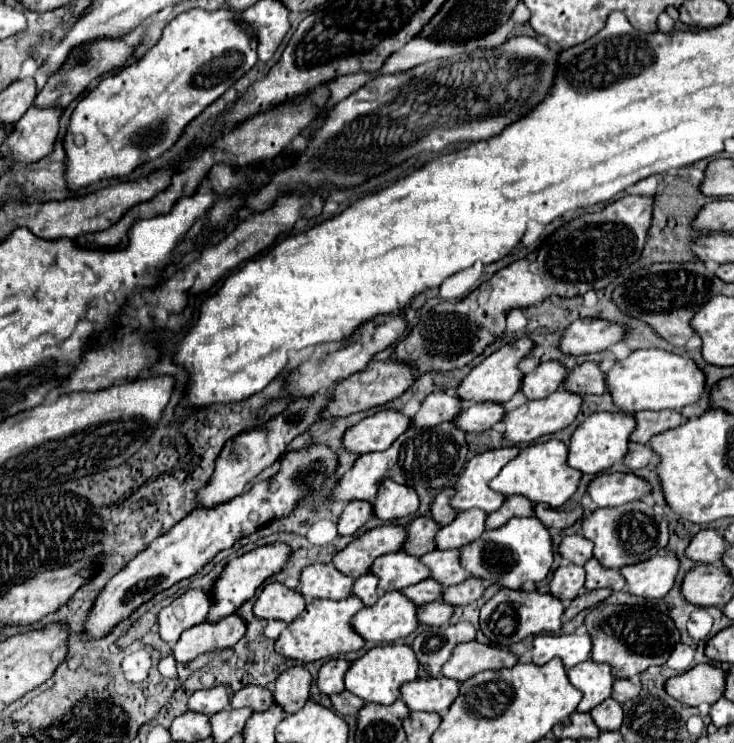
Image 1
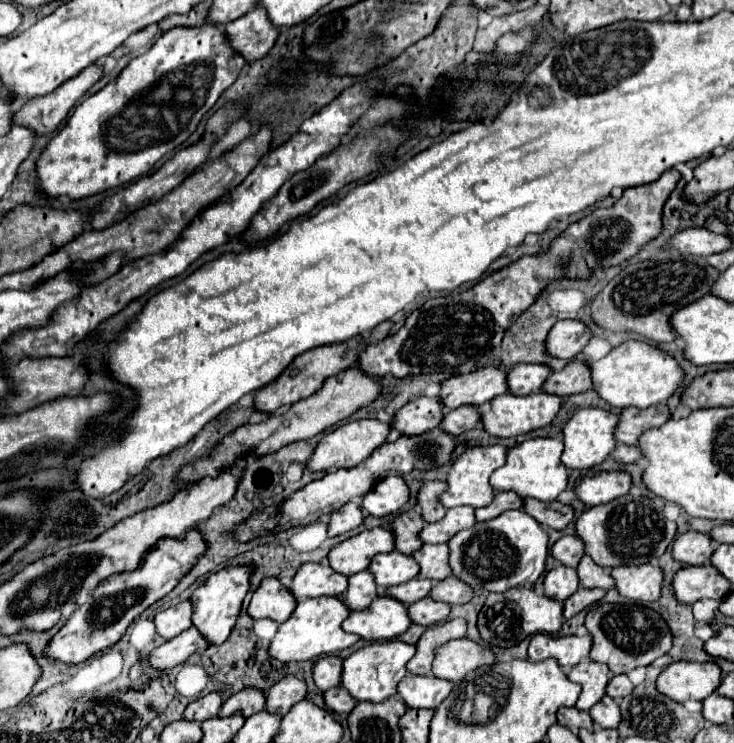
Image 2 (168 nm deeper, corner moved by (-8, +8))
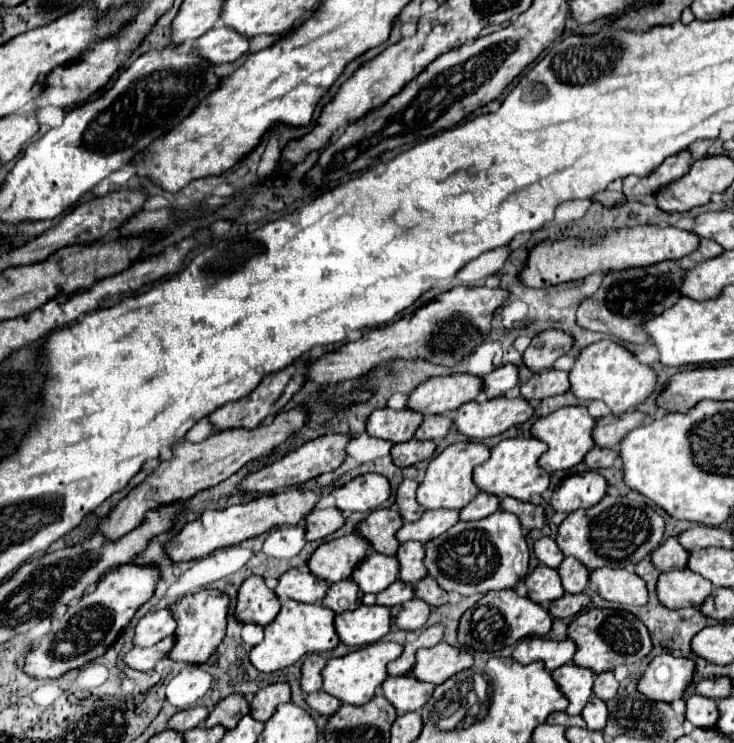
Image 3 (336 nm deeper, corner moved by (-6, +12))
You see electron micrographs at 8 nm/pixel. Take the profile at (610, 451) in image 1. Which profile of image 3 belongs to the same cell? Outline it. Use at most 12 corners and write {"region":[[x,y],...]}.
{"region":[[585,406],[539,418],[531,434],[549,450],[539,464],[567,470],[595,446]]}

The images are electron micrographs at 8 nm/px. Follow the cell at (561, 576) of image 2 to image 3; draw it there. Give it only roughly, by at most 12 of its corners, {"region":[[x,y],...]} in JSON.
{"region":[[539,564],[525,580],[533,602],[549,604],[565,590],[557,570]]}

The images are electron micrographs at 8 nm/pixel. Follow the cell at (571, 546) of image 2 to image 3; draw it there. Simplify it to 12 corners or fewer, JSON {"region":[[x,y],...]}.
{"region":[[541,538],[533,550],[541,564],[557,568],[563,552],[553,538]]}

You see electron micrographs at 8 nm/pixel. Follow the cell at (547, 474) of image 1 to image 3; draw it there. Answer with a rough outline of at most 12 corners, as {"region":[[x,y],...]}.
{"region":[[537,438],[501,440],[475,468],[483,492],[529,502],[551,474]]}

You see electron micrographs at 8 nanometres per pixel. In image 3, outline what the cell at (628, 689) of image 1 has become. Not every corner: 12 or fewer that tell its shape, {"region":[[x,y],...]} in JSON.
{"region":[[613,672],[597,674],[593,692],[607,702],[617,696]]}

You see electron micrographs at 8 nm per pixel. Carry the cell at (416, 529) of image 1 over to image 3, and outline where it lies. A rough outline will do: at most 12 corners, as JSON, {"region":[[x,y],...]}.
{"region":[[391,508],[375,510],[357,526],[375,552],[399,550],[403,518]]}

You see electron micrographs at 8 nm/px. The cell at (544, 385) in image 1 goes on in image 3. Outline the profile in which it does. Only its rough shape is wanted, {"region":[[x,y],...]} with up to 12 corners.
{"region":[[505,364],[483,376],[489,398],[519,386],[519,368]]}

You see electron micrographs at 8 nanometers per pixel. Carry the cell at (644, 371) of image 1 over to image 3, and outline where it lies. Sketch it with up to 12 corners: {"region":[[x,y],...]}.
{"region":[[605,338],[569,374],[581,400],[613,414],[645,402],[657,374]]}

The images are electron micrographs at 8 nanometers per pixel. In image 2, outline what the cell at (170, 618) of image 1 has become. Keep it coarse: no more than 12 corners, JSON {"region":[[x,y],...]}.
{"region":[[187,600],[155,614],[153,624],[165,640],[191,626]]}

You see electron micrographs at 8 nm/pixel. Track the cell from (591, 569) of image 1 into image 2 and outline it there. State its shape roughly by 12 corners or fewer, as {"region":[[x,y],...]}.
{"region":[[589,556],[577,566],[583,588],[615,586],[609,570],[597,566]]}

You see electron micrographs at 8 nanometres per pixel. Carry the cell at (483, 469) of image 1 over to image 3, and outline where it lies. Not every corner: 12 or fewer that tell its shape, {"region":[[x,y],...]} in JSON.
{"region":[[483,442],[437,454],[417,490],[427,510],[465,508],[481,490],[473,470],[487,462]]}

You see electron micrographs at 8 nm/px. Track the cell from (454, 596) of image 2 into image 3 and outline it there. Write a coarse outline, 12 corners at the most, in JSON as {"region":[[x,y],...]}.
{"region":[[431,576],[415,584],[417,598],[429,606],[441,606],[449,602],[437,580]]}

